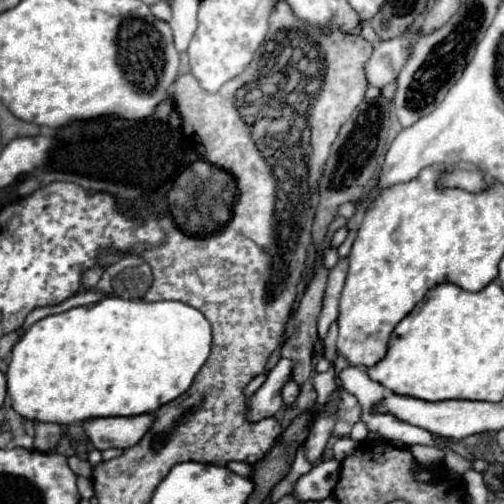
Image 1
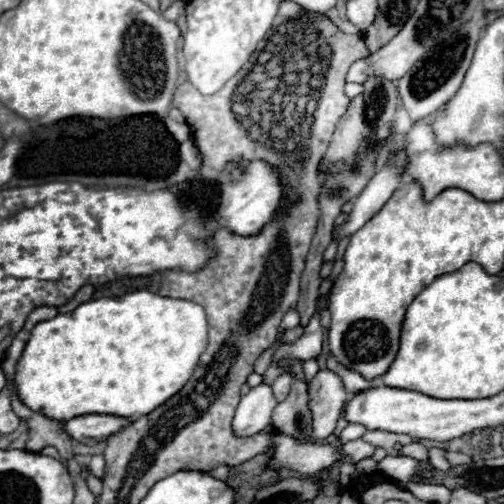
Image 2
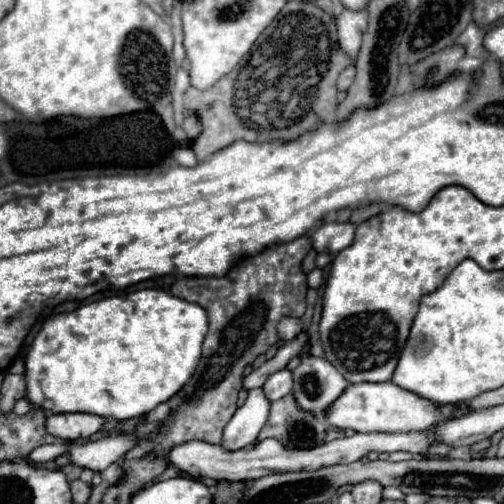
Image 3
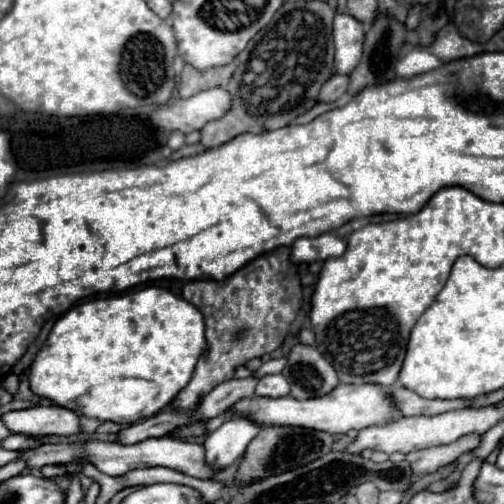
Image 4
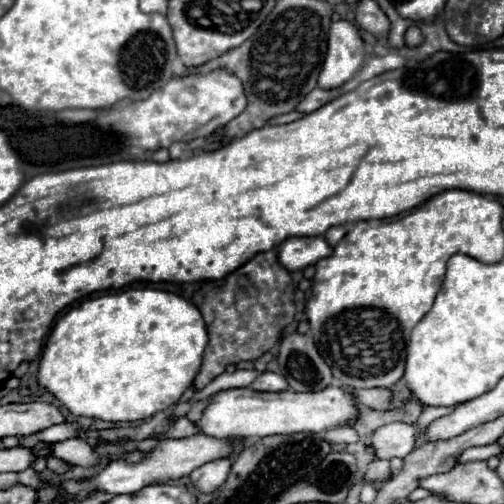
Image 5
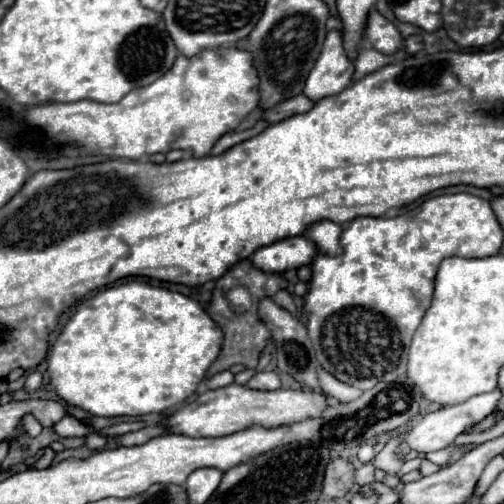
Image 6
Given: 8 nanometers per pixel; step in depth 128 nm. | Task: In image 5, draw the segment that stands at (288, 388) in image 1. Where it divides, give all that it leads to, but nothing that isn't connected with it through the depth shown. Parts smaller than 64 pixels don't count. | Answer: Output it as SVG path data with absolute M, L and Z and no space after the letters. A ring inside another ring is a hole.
M262 372L252 384L252 390L260 390L260 392L282 392L288 390L288 382L284 380L284 376L276 374L276 372Z

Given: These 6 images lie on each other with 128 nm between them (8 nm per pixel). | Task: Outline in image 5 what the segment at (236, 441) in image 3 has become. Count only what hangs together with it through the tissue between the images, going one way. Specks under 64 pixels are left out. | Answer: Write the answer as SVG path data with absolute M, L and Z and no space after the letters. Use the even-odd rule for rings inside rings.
M236 446L234 448L234 454L224 458L224 460L212 460L200 468L196 468L192 474L190 474L190 480L194 484L194 488L202 494L210 494L214 492L216 488L220 488L230 472L230 466L232 466L232 460L234 456L242 450L242 446Z

